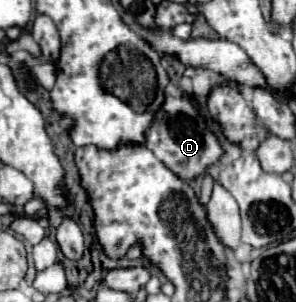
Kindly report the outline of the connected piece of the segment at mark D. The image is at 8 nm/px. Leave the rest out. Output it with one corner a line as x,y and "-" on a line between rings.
166,97
164,105
156,113
156,119
146,135
146,147
152,149
152,153
172,173
182,177
182,181
186,181
186,183
208,173
208,169
212,165
216,165
224,155
224,149
222,149
222,143
218,141
218,137
210,131
206,121
198,115
196,107
188,99
182,99
182,97
180,99

